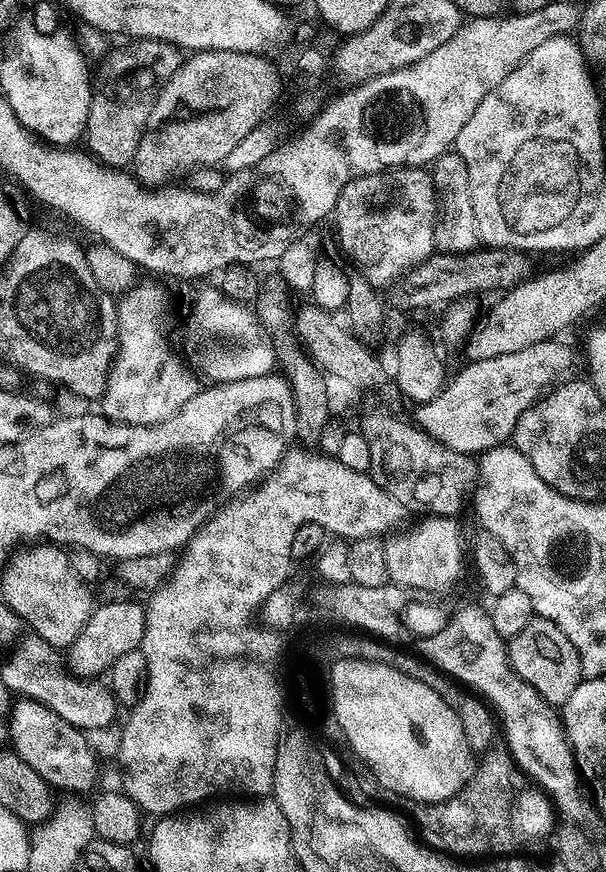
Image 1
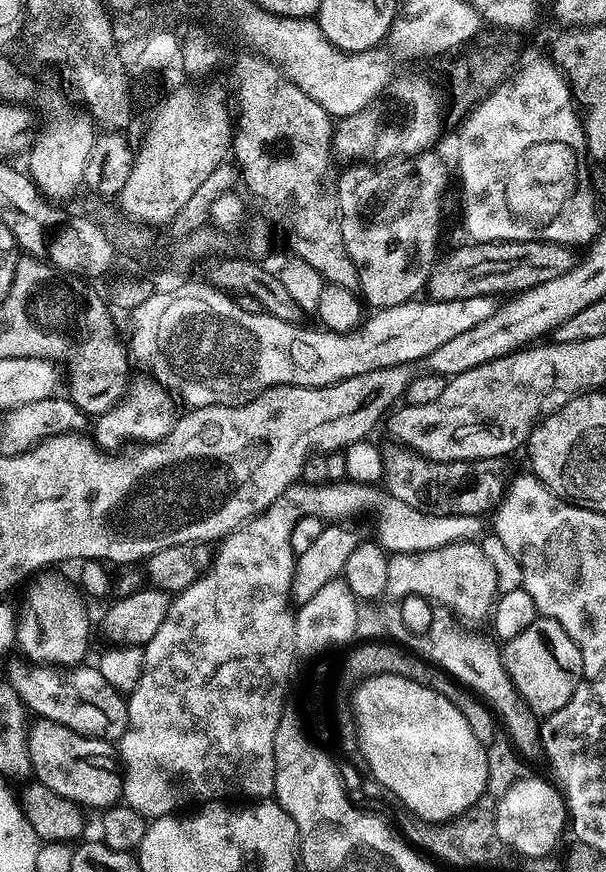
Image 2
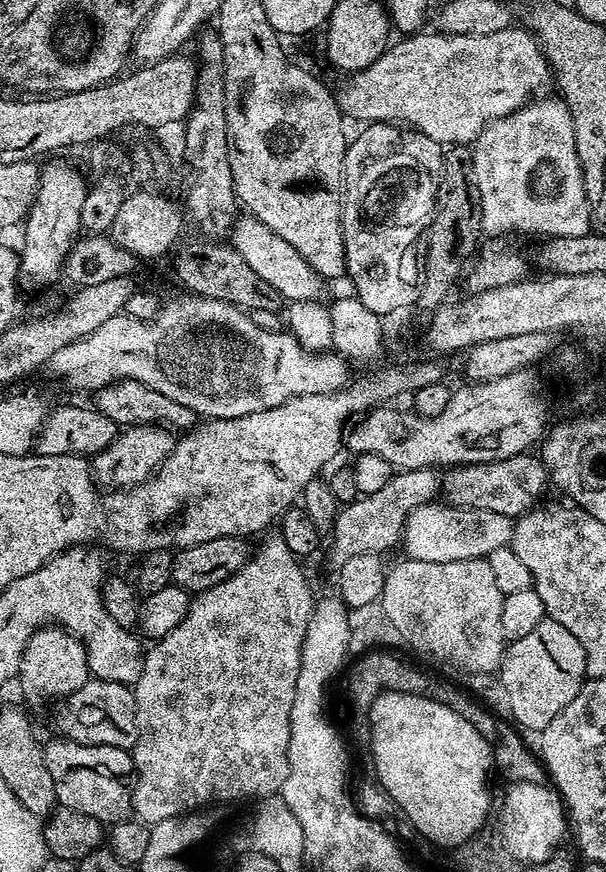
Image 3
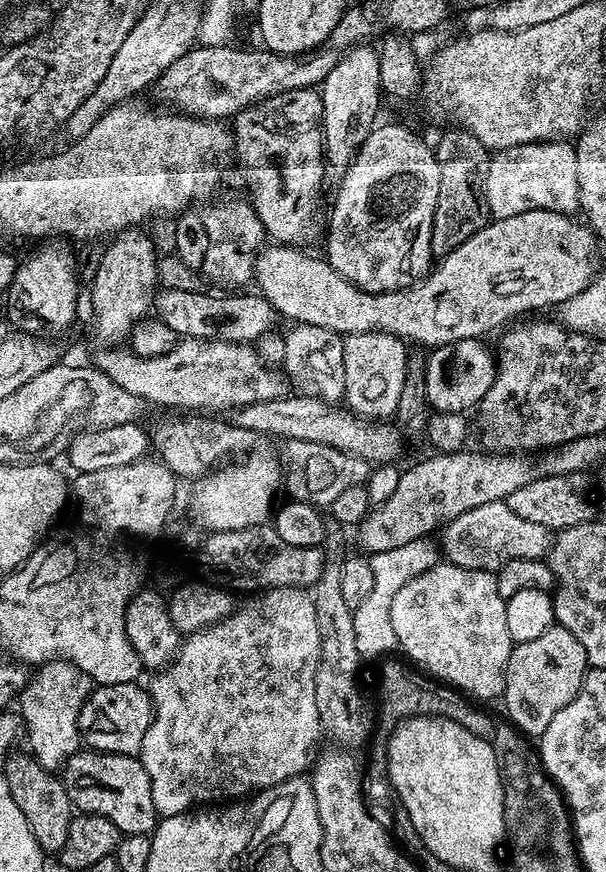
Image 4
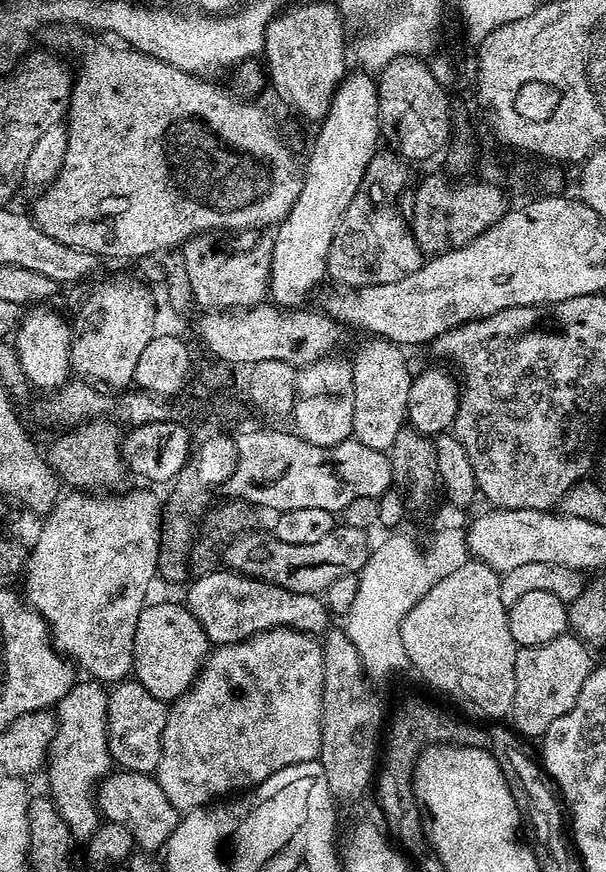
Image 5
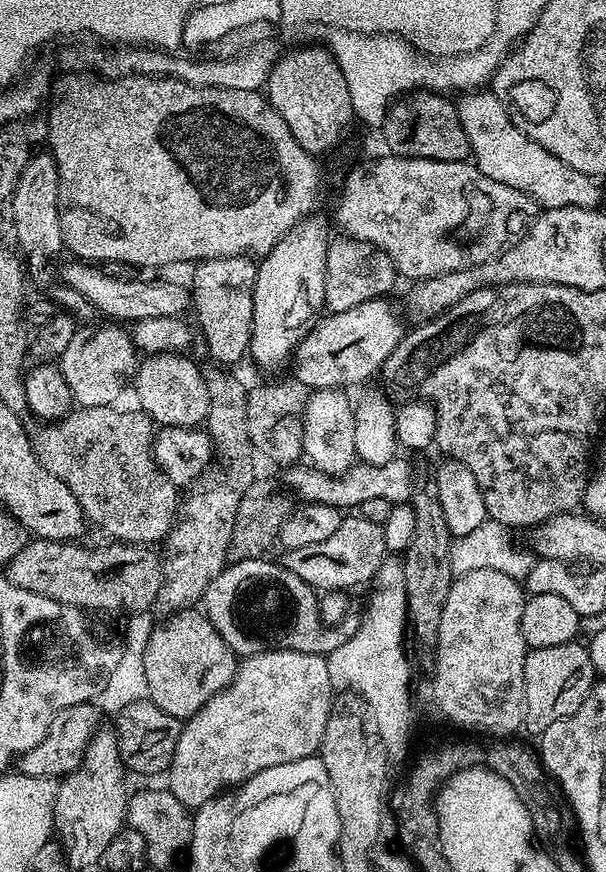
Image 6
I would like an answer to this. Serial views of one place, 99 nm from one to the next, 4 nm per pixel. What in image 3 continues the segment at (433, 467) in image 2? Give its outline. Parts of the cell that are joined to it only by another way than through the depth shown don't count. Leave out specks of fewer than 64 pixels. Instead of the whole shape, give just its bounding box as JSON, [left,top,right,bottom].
[442,451,549,518]

